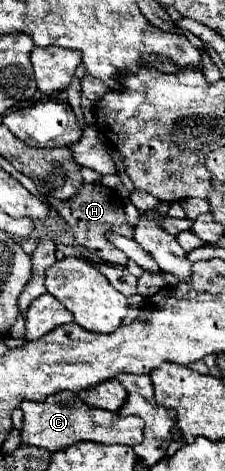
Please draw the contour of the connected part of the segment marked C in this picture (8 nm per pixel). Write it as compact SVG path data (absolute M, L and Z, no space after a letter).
M70 391L54 393L42 403L22 401L20 407L24 411L24 423L22 423L22 433L20 433L22 443L48 449L50 453L70 447L78 441L94 441L94 443L104 443L104 445L114 445L114 443L136 445L136 443L142 443L144 439L144 433L142 433L144 425L140 417L122 417L108 409L90 407L78 395Z

